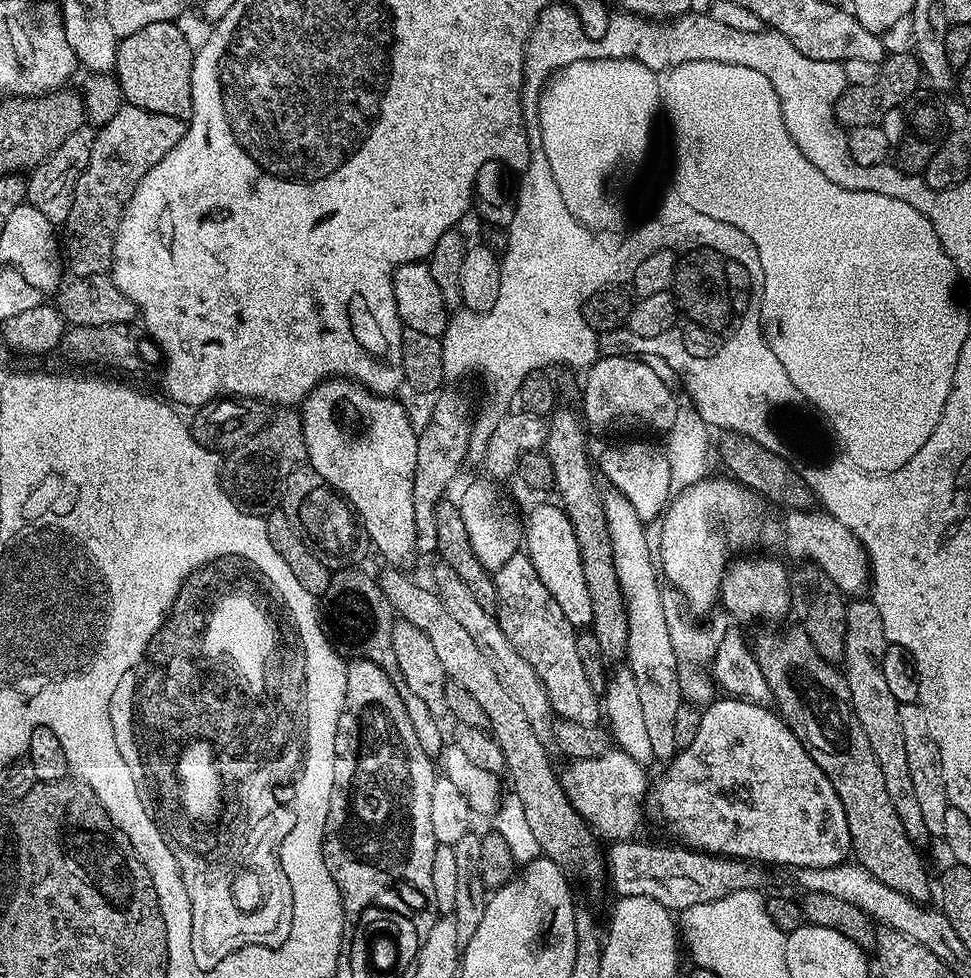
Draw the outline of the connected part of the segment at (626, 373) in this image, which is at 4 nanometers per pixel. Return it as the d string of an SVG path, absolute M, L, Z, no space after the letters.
M601 356L587 369L585 376L588 377L584 380L582 419L593 433L667 434L674 426L675 415L681 408L676 402L676 392L659 377L655 367L647 359L634 356Z

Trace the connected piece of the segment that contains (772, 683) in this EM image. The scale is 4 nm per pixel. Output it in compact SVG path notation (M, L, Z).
M799 626L784 628L781 632L760 632L754 640L756 661L772 691L775 711L788 724L788 729L794 733L804 748L818 762L818 766L830 778L838 798L848 815L851 851L855 863L861 864L878 882L890 886L890 890L898 890L898 894L906 894L906 898L917 900L927 905L933 899L934 884L928 881L924 864L920 861L917 845L906 834L898 814L894 810L894 802L890 802L890 794L886 794L886 781L882 778L882 766L878 766L878 758L874 758L874 750L870 750L870 738L866 738L866 730L862 730L862 722L852 709L852 699L848 684L844 681L843 671L833 661L822 658L818 650L810 642L806 630Z

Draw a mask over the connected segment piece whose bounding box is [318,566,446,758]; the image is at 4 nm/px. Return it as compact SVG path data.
M353 566L332 572L330 586L318 600L321 617L325 621L336 620L335 643L349 657L363 657L363 659L377 664L382 670L386 670L386 674L394 682L399 696L403 700L403 705L407 708L407 717L410 718L414 734L418 737L418 744L428 756L439 757L446 744L439 726L441 723L430 712L427 705L423 704L422 698L410 690L406 678L402 678L402 670L398 670L398 658L394 654L394 613L392 607L386 594L381 590L377 577L375 575L367 576L362 569L363 567Z

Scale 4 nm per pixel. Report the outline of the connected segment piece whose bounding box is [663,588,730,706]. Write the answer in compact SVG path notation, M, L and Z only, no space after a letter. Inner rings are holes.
M668 588L663 591L663 609L665 611L666 624L670 631L670 640L673 643L677 672L680 678L680 694L685 701L697 706L704 706L713 699L714 681L709 673L699 667L709 665L716 653L716 648L722 644L726 633L730 630L730 620L727 615L717 614L709 617L710 622L704 626L696 624L690 617L688 607L679 591Z

